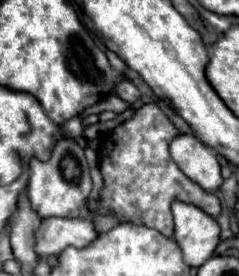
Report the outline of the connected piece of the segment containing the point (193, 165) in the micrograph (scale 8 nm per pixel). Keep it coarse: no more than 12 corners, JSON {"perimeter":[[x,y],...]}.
{"perimeter":[[195,135],[169,143],[177,167],[207,193],[223,177],[213,149]]}

